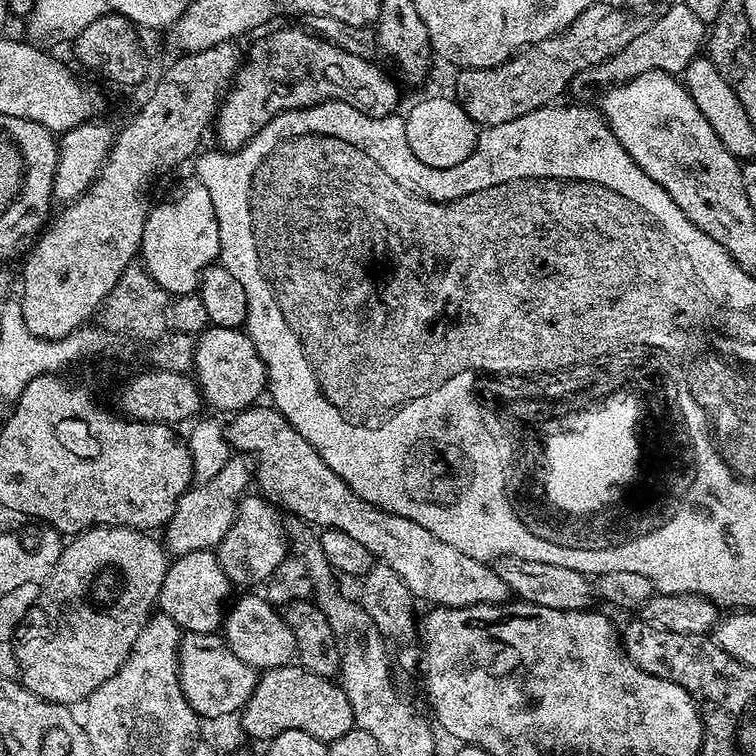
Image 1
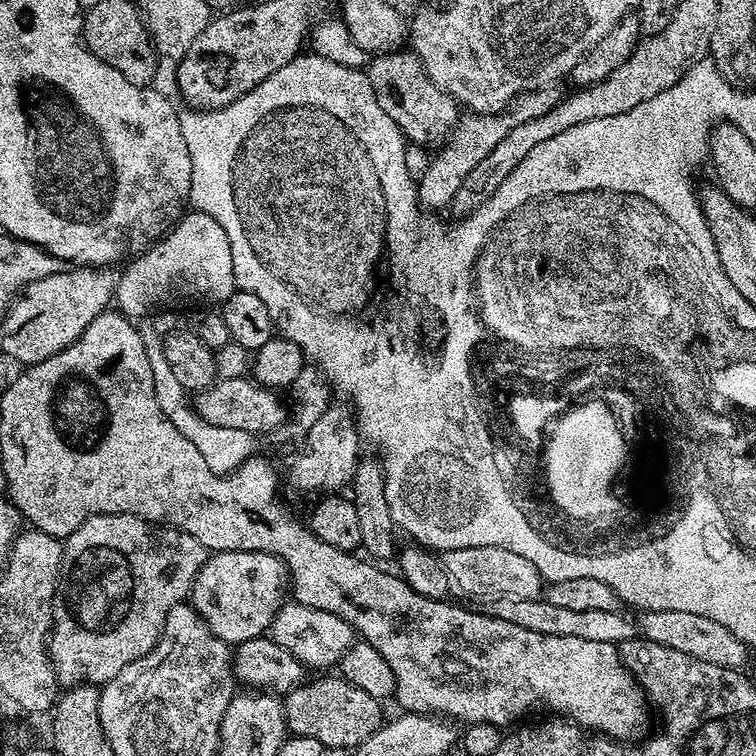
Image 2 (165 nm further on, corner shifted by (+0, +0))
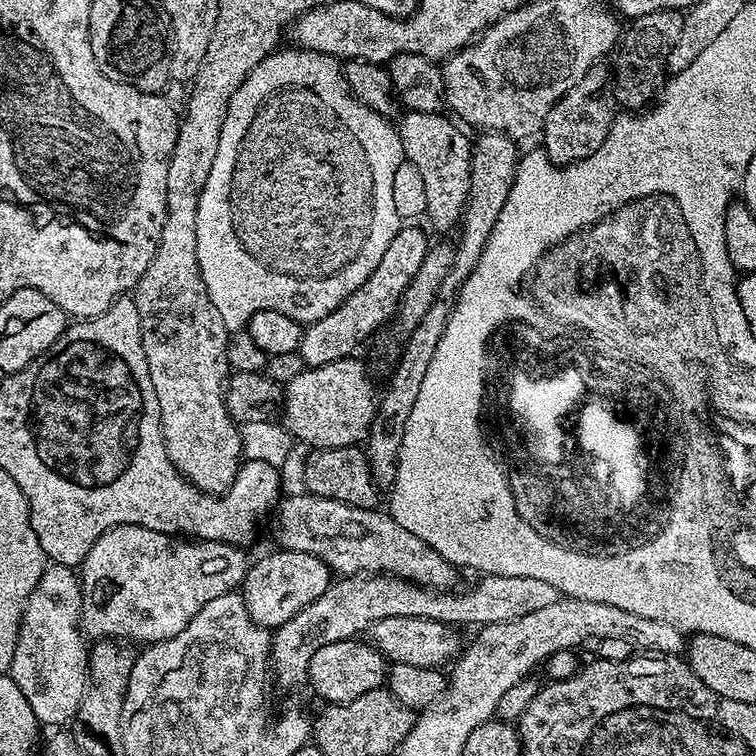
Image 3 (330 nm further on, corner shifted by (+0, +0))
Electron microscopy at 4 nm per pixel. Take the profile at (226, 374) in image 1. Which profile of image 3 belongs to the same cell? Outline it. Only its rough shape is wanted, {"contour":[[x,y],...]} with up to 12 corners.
{"contour":[[401,227],[382,262],[304,328],[309,368],[349,359],[396,315],[430,240]]}

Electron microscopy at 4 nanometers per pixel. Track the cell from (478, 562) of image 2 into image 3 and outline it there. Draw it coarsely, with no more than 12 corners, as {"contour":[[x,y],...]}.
{"contour":[[311,494],[274,509],[277,549],[340,578],[457,587],[456,565],[387,511]]}

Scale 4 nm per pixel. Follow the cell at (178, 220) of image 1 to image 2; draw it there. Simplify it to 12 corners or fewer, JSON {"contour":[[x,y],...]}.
{"contour":[[185,211],[133,255],[115,307],[139,318],[237,291],[230,238]]}

